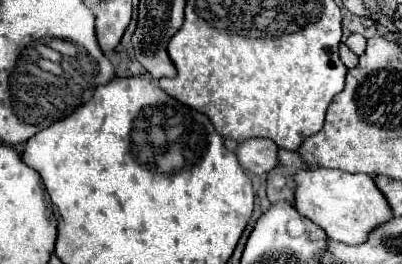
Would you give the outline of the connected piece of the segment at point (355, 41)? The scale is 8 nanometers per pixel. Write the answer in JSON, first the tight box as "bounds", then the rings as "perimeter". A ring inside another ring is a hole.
{"bounds":[345,34,367,56],"perimeter":[[[351,34],[351,36],[347,38],[345,44],[349,46],[349,50],[353,50],[357,56],[361,56],[361,54],[365,52],[365,44],[367,44],[367,40],[365,40],[361,34]]]}

